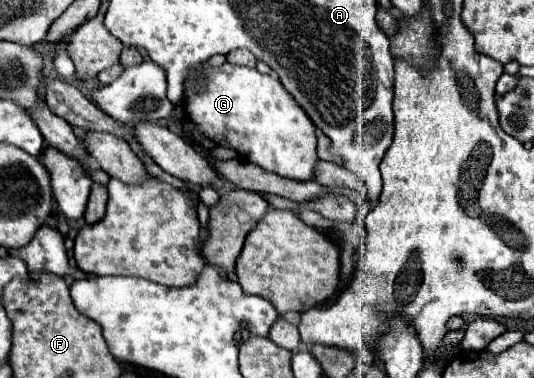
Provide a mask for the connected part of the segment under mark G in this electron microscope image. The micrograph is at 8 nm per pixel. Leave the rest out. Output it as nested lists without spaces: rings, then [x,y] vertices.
[[[224,63],[222,67],[212,67],[204,75],[204,89],[196,91],[196,87],[186,87],[186,113],[190,121],[200,129],[202,135],[206,135],[212,143],[220,147],[230,147],[238,151],[240,157],[246,161],[254,161],[266,171],[278,173],[288,179],[296,181],[308,181],[314,177],[318,155],[316,155],[316,127],[306,115],[306,111],[294,101],[294,97],[284,91],[284,85],[274,75],[262,75],[258,69],[240,67]]]

